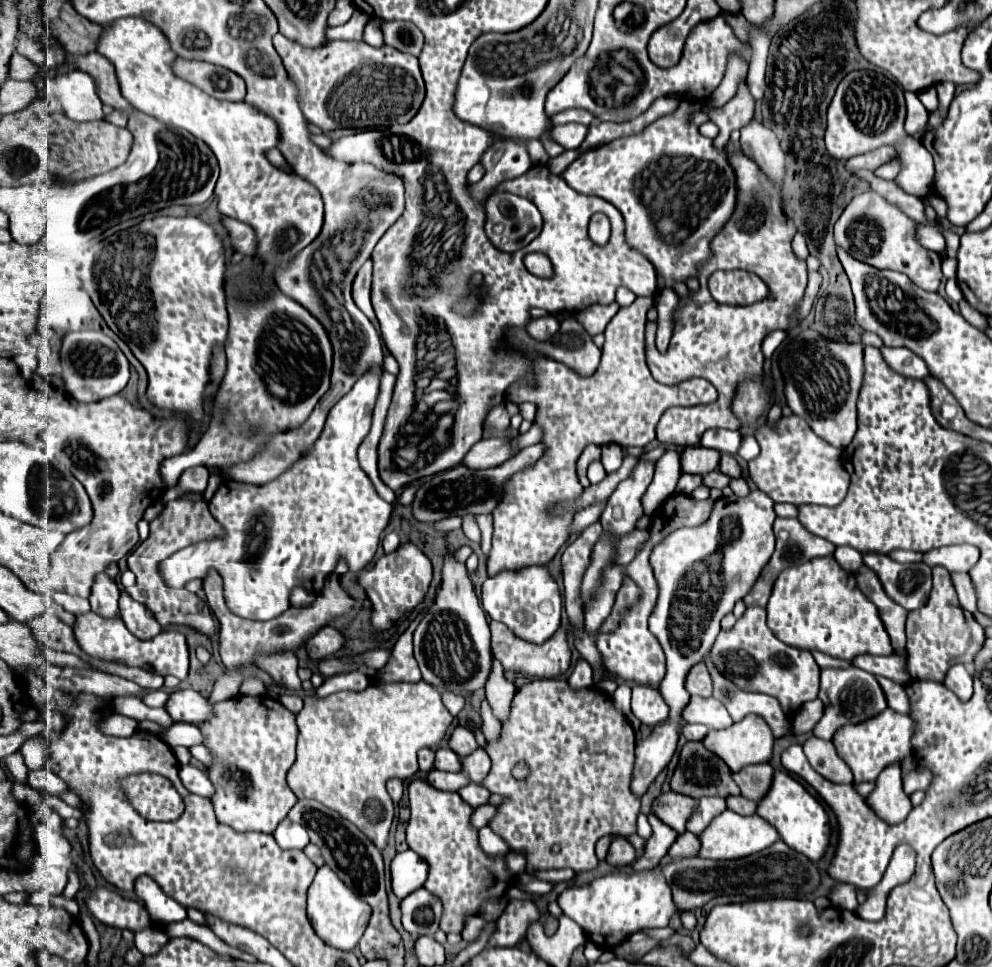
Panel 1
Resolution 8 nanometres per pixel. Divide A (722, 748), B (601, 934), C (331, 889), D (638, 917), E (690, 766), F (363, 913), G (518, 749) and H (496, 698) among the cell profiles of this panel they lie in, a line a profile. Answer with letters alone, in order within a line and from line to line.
A
B D
C F
E
G
H

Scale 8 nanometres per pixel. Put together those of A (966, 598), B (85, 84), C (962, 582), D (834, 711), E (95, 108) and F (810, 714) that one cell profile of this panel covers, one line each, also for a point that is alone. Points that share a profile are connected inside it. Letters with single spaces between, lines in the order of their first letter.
A C
B E
D
F

